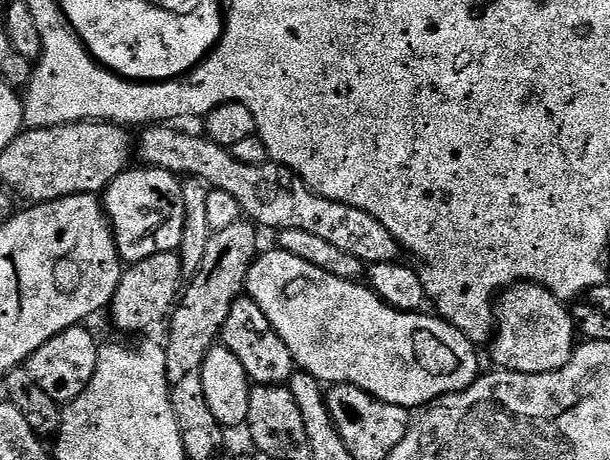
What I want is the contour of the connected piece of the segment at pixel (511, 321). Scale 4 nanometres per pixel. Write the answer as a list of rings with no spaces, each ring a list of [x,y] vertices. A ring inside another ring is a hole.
[[[522,283],[506,288],[494,306],[494,320],[491,357],[494,361],[493,365],[498,370],[538,375],[539,373],[557,372],[570,363],[577,347],[576,323],[568,306],[562,300],[555,298],[545,287],[533,283]]]

